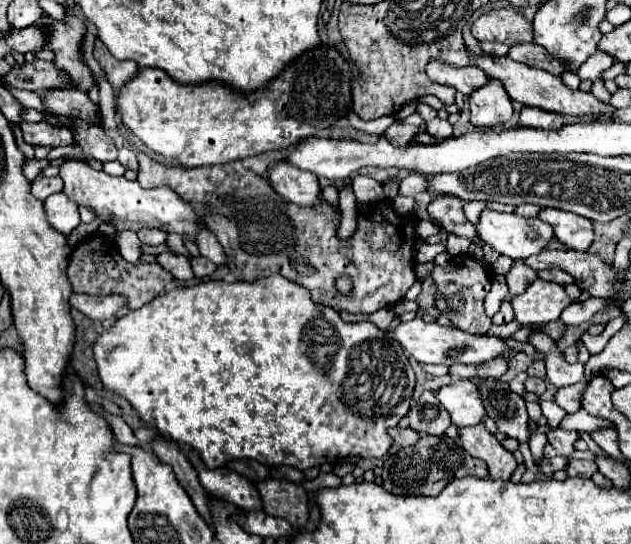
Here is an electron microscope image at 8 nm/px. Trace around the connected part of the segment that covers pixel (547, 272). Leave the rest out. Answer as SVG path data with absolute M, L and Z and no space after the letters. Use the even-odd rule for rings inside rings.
M543 269L543 271L539 271L537 273L541 279L545 279L545 281L555 281L555 283L559 283L559 285L571 285L573 283L573 277L569 277L569 273L565 273L565 271L561 271L561 269Z

